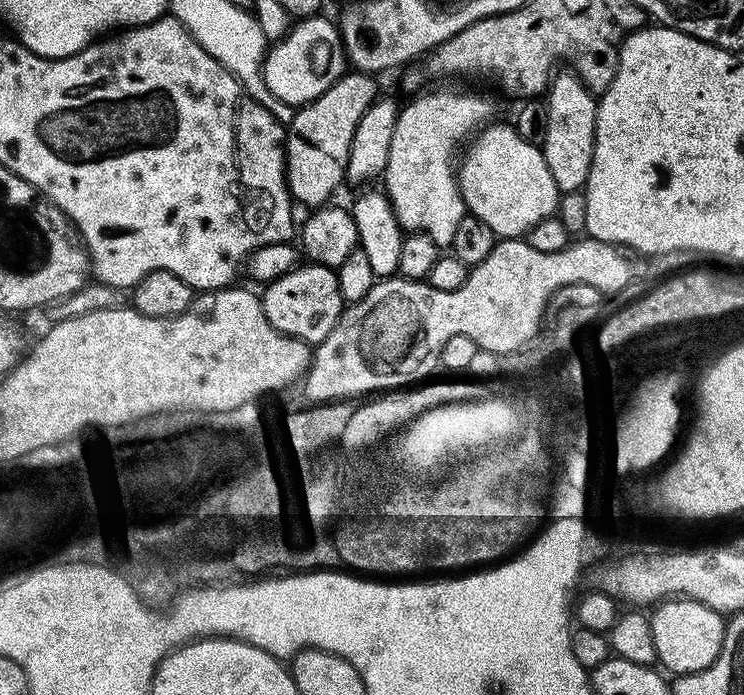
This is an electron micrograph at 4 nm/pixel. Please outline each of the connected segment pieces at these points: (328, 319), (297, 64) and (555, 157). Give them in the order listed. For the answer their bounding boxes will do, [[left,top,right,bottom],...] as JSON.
[[262,262,346,346],[264,15,346,106],[542,70,597,194]]

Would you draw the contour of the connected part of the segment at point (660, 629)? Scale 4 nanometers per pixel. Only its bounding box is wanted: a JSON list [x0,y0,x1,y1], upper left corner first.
[650,598,726,674]

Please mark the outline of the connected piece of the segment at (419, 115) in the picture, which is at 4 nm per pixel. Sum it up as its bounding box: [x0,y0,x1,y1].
[382,91,496,250]

